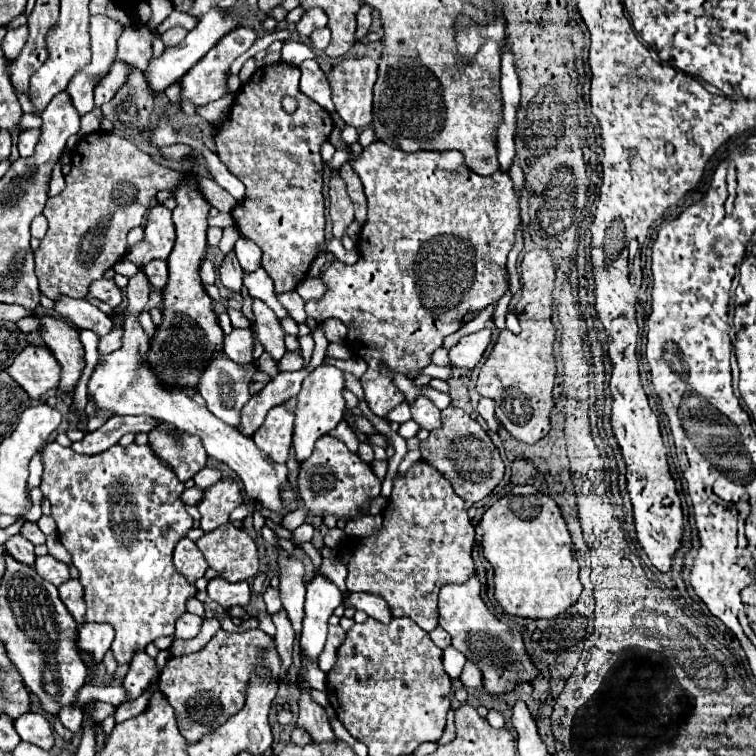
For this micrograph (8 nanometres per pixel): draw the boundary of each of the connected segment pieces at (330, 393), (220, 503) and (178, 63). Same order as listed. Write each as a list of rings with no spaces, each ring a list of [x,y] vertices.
[[[321,364],[317,366],[305,380],[301,386],[301,392],[297,394],[297,410],[295,410],[295,430],[293,430],[293,446],[295,446],[295,454],[297,454],[297,462],[303,462],[311,456],[313,452],[313,444],[319,436],[327,434],[329,430],[333,430],[341,420],[343,420],[343,412],[345,412],[345,398],[343,398],[343,390],[345,390],[345,374],[343,370],[331,366],[331,364]]]
[[[219,480],[203,492],[197,504],[201,512],[201,530],[211,532],[229,520],[229,514],[243,504],[241,490],[233,480]]]
[[[209,10],[205,16],[201,16],[199,24],[185,36],[185,40],[183,40],[179,46],[175,46],[175,48],[165,48],[165,52],[163,52],[159,58],[153,56],[153,58],[149,60],[147,70],[145,70],[143,74],[145,74],[145,78],[147,78],[147,84],[149,84],[151,94],[157,96],[157,94],[161,94],[167,86],[171,86],[173,82],[181,80],[183,74],[185,74],[193,64],[197,64],[197,62],[199,62],[227,32],[231,32],[235,26],[239,26],[239,20],[233,18],[229,12],[227,12],[227,16],[221,16],[219,12]]]

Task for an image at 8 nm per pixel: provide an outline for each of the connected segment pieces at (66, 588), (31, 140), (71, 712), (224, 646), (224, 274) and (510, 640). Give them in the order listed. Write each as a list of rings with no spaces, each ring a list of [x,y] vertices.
[[[69,578],[67,582],[63,582],[63,586],[59,586],[59,596],[63,600],[63,604],[67,606],[67,610],[71,612],[71,616],[83,624],[83,614],[85,614],[85,604],[83,604],[83,588],[79,584],[79,580]]]
[[[33,128],[33,130],[23,130],[23,134],[19,134],[19,156],[31,156],[37,142],[39,142],[39,134],[41,128]]]
[[[63,706],[63,708],[59,708],[59,714],[57,716],[63,722],[63,726],[69,728],[71,732],[79,730],[81,720],[83,720],[83,714],[81,714],[81,710],[77,706]]]
[[[259,628],[241,634],[219,630],[199,652],[173,656],[167,660],[159,676],[159,690],[173,706],[179,732],[187,738],[189,744],[207,736],[215,726],[221,726],[227,722],[227,718],[245,706],[247,686],[251,674],[255,672],[255,666],[271,668],[271,676],[275,680],[279,678],[281,662],[275,650],[275,642]]]
[[[231,250],[231,256],[225,258],[225,260],[227,262],[223,262],[221,268],[219,268],[219,278],[221,278],[225,288],[229,288],[233,292],[241,292],[241,288],[243,288],[243,268],[239,266],[235,252]]]
[[[473,574],[463,584],[447,584],[439,592],[439,626],[451,634],[451,644],[473,658],[483,672],[483,686],[491,694],[509,692],[515,684],[531,682],[539,672],[531,664],[523,636],[519,632],[511,632],[509,626],[495,620],[495,616],[487,610],[481,600],[481,584]]]

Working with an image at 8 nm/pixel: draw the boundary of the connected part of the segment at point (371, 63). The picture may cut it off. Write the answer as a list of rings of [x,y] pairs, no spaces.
[[[345,58],[331,66],[327,80],[333,92],[335,110],[341,114],[343,122],[355,128],[363,128],[371,124],[371,98],[373,98],[373,84],[377,80],[377,62],[373,58]]]

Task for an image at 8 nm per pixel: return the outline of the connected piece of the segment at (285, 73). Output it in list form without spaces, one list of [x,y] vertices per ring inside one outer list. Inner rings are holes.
[[[279,62],[273,66],[257,68],[251,80],[237,90],[229,118],[219,126],[215,134],[219,160],[247,186],[243,202],[233,208],[231,216],[239,228],[239,234],[253,240],[263,250],[261,268],[275,282],[277,294],[293,292],[297,284],[307,276],[313,260],[323,254],[321,244],[325,242],[325,198],[321,194],[323,160],[319,148],[329,138],[331,130],[331,114],[299,90],[299,68]],[[285,96],[293,96],[297,100],[297,110],[293,114],[287,114],[281,106],[281,100]]]

